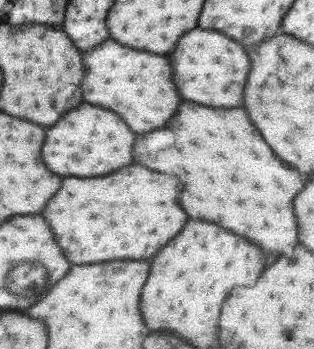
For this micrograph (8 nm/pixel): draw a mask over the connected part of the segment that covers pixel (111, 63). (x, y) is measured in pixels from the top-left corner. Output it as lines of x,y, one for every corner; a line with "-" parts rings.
107,39
101,47
93,47
93,51
85,55
85,83
81,83
81,87
85,87
87,103
117,111
117,115
125,115
125,121
133,131
147,133
161,129
179,107
181,97
177,95
171,77
171,65
165,57
127,49
113,39

